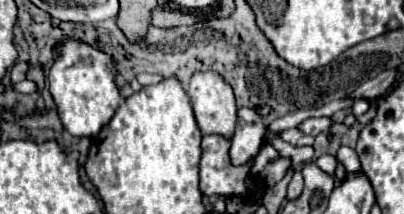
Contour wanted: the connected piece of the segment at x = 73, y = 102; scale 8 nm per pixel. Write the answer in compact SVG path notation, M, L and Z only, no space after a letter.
M64 36L62 40L58 40L54 52L58 56L54 58L52 68L48 70L48 82L60 120L72 136L96 136L102 126L112 120L122 100L116 84L116 60L112 54L102 52L100 48L82 42L74 36Z

